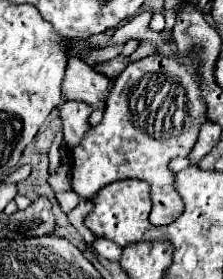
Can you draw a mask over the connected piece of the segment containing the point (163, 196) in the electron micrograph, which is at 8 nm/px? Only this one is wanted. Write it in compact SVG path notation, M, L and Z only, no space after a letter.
M177 50L175 56L163 56L155 52L151 56L145 56L129 64L119 74L119 80L111 86L111 94L107 96L103 120L95 128L87 130L79 146L71 148L73 190L83 200L93 200L97 190L101 190L111 182L137 178L137 180L145 180L153 190L153 212L149 214L149 222L153 226L171 224L175 218L183 214L183 200L175 190L175 174L169 170L169 162L177 156L185 158L193 150L199 128L207 120L207 104L203 102L199 74L195 72L197 66L199 60L195 52L183 54Z

